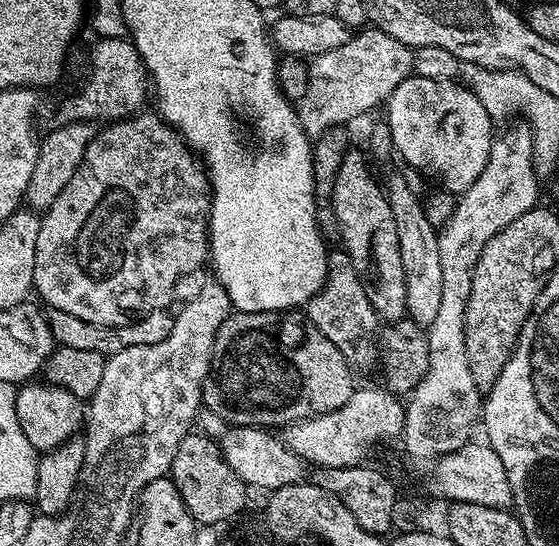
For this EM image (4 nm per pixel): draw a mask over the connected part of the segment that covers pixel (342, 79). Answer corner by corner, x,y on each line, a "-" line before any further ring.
365,27
357,31
338,50
315,57
308,67
306,94
298,101
300,125
309,138
326,130
351,125
351,120
385,103
407,76
413,75
413,49
398,38
390,38
381,28

